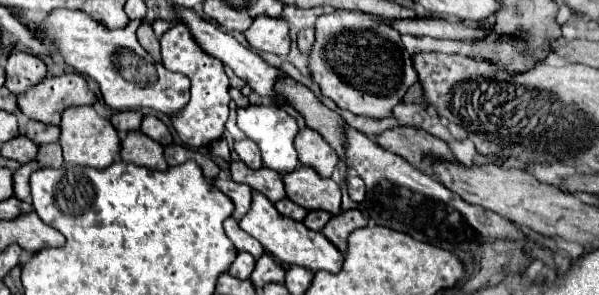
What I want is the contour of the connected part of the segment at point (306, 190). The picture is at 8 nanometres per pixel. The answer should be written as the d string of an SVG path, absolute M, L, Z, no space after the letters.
M299 166L283 176L287 198L307 210L341 212L341 188L331 178L321 178L311 166Z

